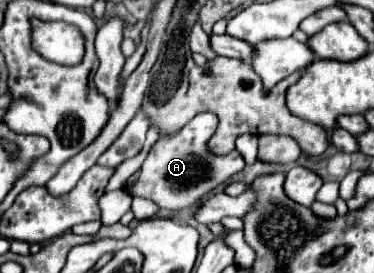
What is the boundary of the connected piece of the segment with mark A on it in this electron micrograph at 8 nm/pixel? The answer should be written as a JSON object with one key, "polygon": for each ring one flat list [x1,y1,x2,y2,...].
{"polygon":[[201,112,191,122,187,122,179,134,171,138,161,136,149,150,141,166,141,176,133,186,131,194,149,198,157,206,167,210,181,210,181,208,195,206,203,196,211,194,213,188,217,188,219,184,225,184,229,176,233,176,245,166,245,160,237,150,229,152,227,156,213,156,207,152,205,144,213,136,217,122,219,120,215,114]]}

